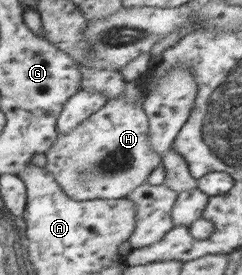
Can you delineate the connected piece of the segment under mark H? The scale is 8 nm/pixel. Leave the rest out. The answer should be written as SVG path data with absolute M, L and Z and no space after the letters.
M139 80L125 82L125 90L89 118L65 134L59 133L45 153L45 169L61 189L75 201L121 199L147 182L154 169L162 165L161 154L149 144L149 120L143 110L145 91Z

